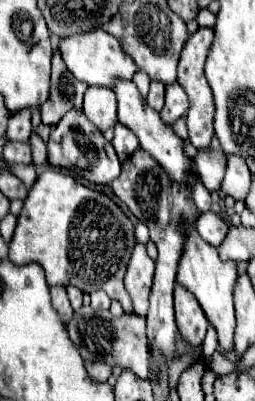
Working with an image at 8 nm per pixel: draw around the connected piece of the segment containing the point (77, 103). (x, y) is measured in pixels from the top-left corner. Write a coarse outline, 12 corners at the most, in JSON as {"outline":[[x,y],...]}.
{"outline":[[53,54],[51,94],[41,120],[55,126],[69,110],[83,108],[87,84]]}

